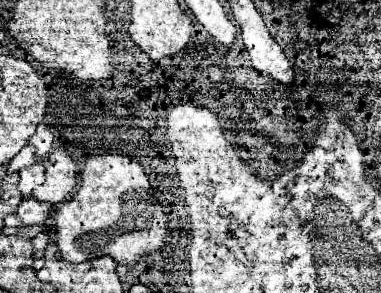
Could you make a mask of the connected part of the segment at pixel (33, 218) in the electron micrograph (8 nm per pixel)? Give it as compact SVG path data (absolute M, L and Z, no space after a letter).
M22 199L16 217L22 225L34 225L34 223L44 223L48 219L48 209L36 201L36 199Z

